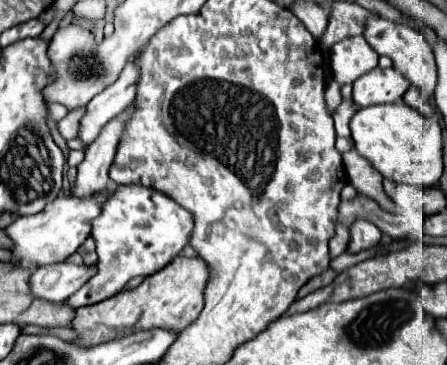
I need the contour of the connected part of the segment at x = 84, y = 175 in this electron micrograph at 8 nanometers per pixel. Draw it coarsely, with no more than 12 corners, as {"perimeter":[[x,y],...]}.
{"perimeter":[[129,109],[115,117],[77,167],[73,197],[107,189]]}

